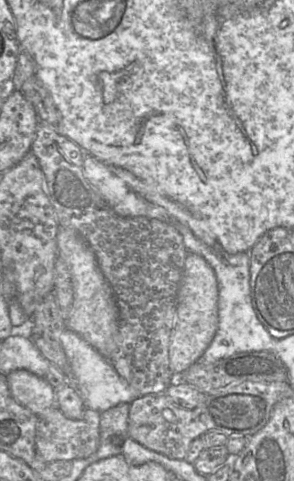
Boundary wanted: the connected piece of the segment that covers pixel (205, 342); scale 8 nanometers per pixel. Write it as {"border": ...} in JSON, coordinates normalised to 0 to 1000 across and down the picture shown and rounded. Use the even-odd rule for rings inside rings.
{"border":[[[639,526],[602,607],[599,663],[578,699],[575,759],[588,780],[616,780],[667,755],[724,707],[741,678],[741,597],[724,559],[680,530]]]}

